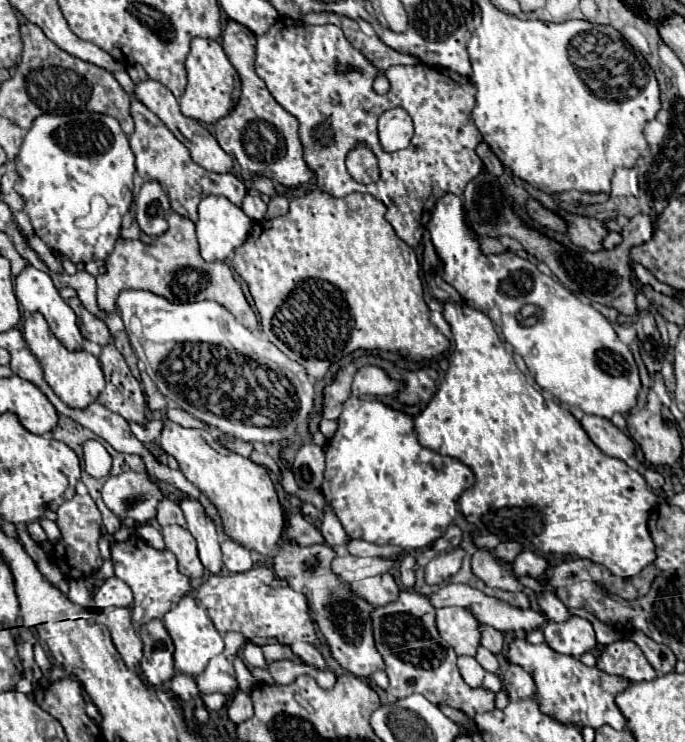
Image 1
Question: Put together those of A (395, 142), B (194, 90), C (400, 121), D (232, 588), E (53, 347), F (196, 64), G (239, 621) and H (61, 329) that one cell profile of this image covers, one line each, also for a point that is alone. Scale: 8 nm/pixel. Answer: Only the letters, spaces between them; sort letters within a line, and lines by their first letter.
A C
B F
D G
E
H

